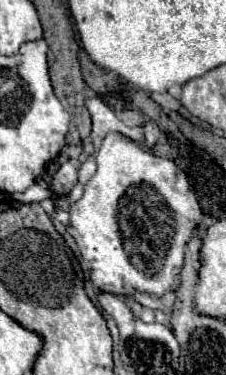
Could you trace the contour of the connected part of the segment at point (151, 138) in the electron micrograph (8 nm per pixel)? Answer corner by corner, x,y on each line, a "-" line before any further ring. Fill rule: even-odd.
153,120
145,122
145,144
147,146
153,146
157,142
159,134
161,134
161,130
159,130
159,126

